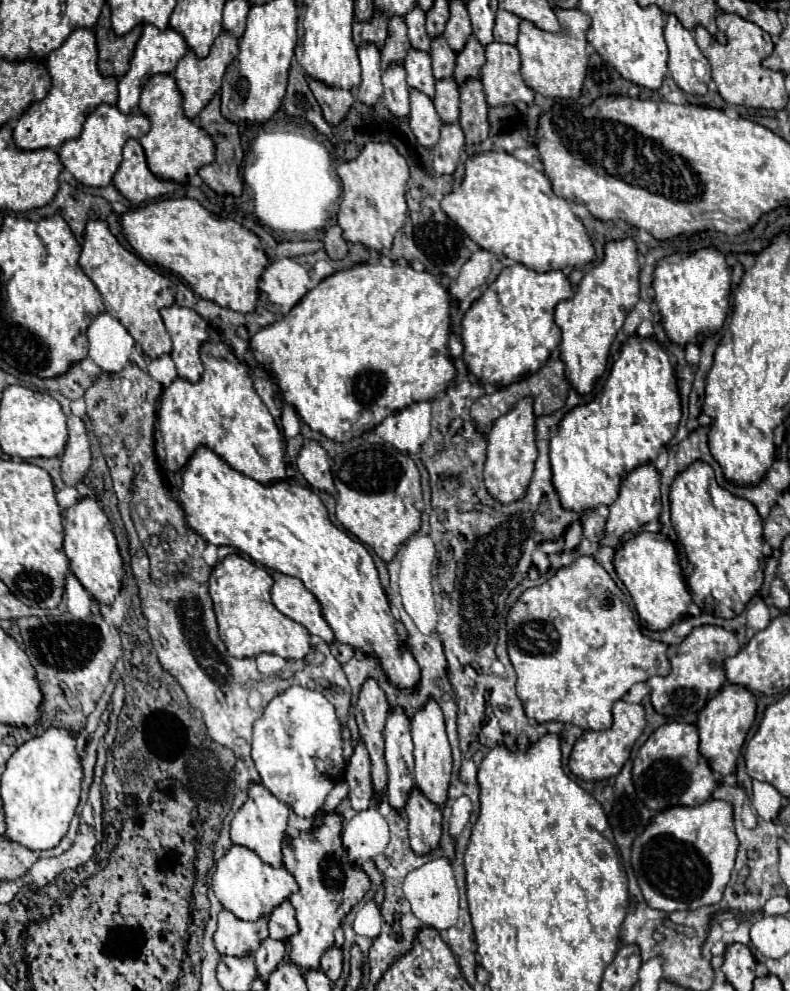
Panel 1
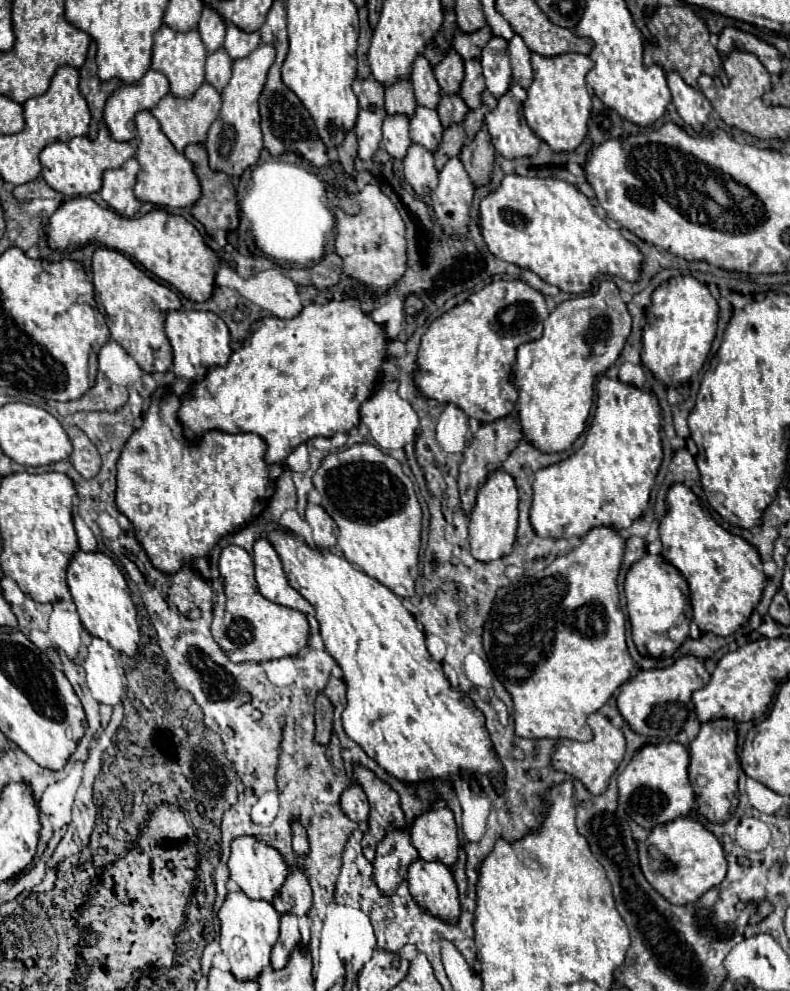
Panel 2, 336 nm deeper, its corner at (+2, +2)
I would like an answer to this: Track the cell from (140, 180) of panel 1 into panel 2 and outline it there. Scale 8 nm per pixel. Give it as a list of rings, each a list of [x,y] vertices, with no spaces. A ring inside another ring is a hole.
[[[130,158],[128,162],[124,162],[124,166],[120,166],[116,170],[108,170],[104,174],[104,184],[102,184],[100,196],[116,214],[126,216],[126,218],[136,214],[142,206],[134,198],[134,192],[132,192],[138,170],[140,170],[140,166],[138,166],[136,158]]]

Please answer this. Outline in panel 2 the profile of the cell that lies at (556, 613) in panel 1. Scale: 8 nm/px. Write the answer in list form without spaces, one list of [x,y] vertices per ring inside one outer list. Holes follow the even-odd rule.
[[[594,528],[570,554],[556,558],[542,572],[534,572],[496,592],[482,638],[484,652],[496,678],[512,696],[516,736],[588,742],[592,730],[586,724],[586,718],[592,712],[598,712],[614,690],[630,678],[634,662],[626,648],[626,618],[616,588],[624,544],[622,536],[612,528]]]

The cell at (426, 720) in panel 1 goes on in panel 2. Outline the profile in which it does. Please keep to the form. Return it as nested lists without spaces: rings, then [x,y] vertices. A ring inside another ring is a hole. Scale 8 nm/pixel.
[[[440,800],[432,812],[426,812],[410,826],[410,842],[424,862],[442,862],[448,870],[458,860],[458,828],[454,814]]]

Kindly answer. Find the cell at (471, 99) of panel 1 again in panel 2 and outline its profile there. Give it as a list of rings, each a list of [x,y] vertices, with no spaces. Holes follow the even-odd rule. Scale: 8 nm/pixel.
[[[482,128],[476,138],[462,148],[460,162],[478,188],[490,182],[494,172],[494,146],[490,142],[488,130]]]

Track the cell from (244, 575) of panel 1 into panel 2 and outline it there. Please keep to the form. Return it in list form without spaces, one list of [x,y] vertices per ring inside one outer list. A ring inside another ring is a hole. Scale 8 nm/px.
[[[226,546],[220,554],[220,576],[224,580],[224,608],[214,616],[212,636],[232,662],[264,662],[294,656],[306,646],[310,626],[306,614],[266,600],[254,580],[254,562],[240,546]]]

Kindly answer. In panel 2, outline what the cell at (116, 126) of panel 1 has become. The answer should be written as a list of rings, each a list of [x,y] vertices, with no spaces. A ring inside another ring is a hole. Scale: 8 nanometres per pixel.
[[[100,126],[98,136],[94,140],[90,138],[72,138],[68,142],[54,142],[48,144],[42,152],[40,152],[40,162],[42,162],[42,176],[48,182],[50,188],[54,188],[56,192],[72,198],[72,196],[88,196],[92,192],[98,192],[102,188],[102,174],[104,170],[114,170],[120,168],[128,158],[134,156],[134,146],[130,142],[116,142],[110,138],[110,132],[106,126]]]

